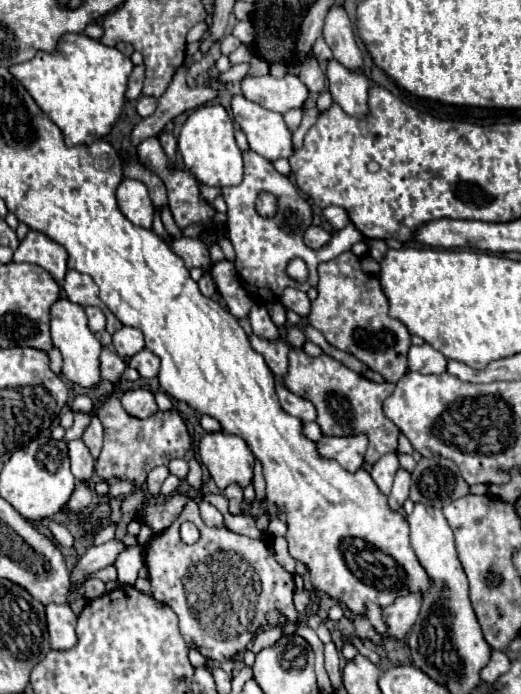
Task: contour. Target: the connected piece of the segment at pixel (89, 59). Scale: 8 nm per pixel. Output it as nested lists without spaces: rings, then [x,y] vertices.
[[[64,34],[56,54],[38,52],[32,60],[16,64],[10,72],[24,84],[42,112],[62,130],[66,146],[92,144],[104,138],[126,106],[128,76],[134,64],[120,50],[86,34]]]

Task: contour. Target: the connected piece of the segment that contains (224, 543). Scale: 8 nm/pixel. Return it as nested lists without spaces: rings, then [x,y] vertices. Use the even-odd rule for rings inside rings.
[[[190,500],[178,520],[172,522],[170,528],[166,528],[162,534],[156,534],[150,544],[146,546],[146,566],[150,574],[150,586],[156,600],[162,600],[168,604],[178,620],[180,620],[180,632],[186,640],[186,644],[194,644],[194,648],[200,650],[202,656],[222,662],[230,660],[236,652],[242,652],[248,642],[258,634],[260,628],[266,624],[266,614],[272,610],[278,610],[288,622],[296,622],[300,618],[300,612],[294,608],[292,596],[294,596],[294,576],[284,570],[272,552],[272,540],[270,538],[250,538],[240,536],[226,526],[210,528],[202,522],[198,506],[194,500]],[[182,522],[194,522],[200,530],[200,540],[192,546],[184,544],[180,540],[180,524]]]

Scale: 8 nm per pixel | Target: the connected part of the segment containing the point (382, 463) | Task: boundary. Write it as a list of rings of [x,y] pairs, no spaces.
[[[390,452],[390,454],[384,454],[370,470],[370,476],[372,480],[376,482],[376,486],[380,488],[382,494],[388,494],[392,490],[392,480],[396,476],[400,468],[400,462],[398,462],[398,454],[396,452]]]

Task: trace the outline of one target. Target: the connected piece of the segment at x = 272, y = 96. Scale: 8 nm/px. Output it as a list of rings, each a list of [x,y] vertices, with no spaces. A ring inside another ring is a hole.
[[[286,74],[284,78],[246,76],[242,80],[242,92],[248,100],[280,114],[292,108],[304,108],[308,100],[308,88],[296,74]]]

